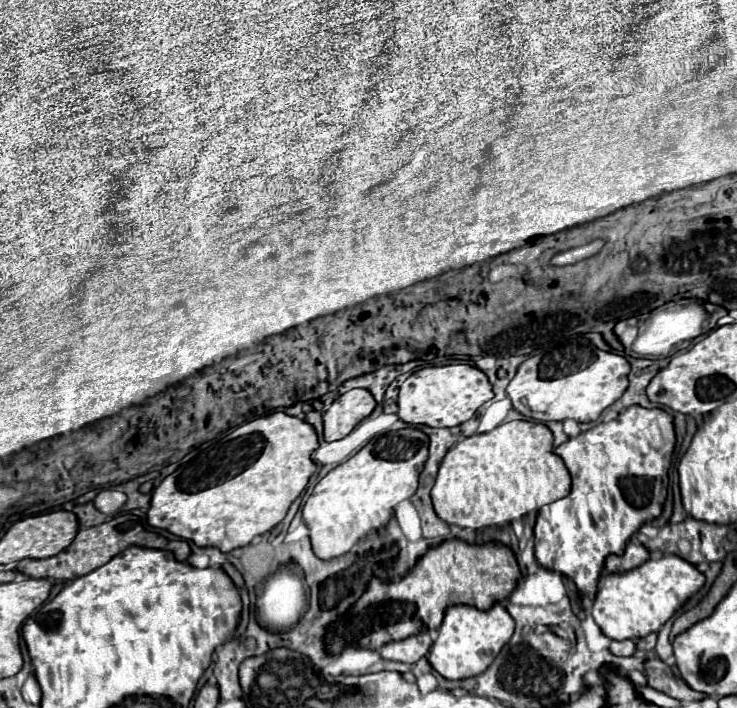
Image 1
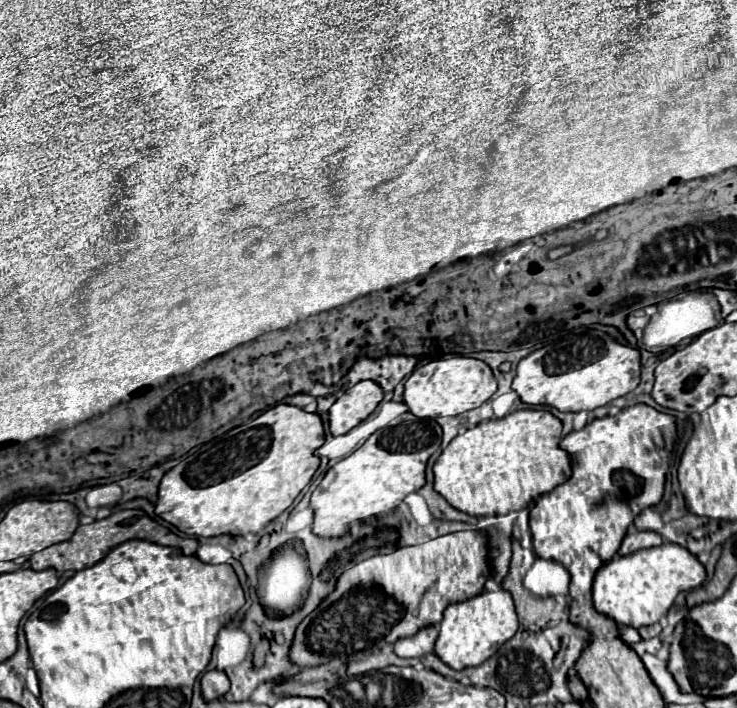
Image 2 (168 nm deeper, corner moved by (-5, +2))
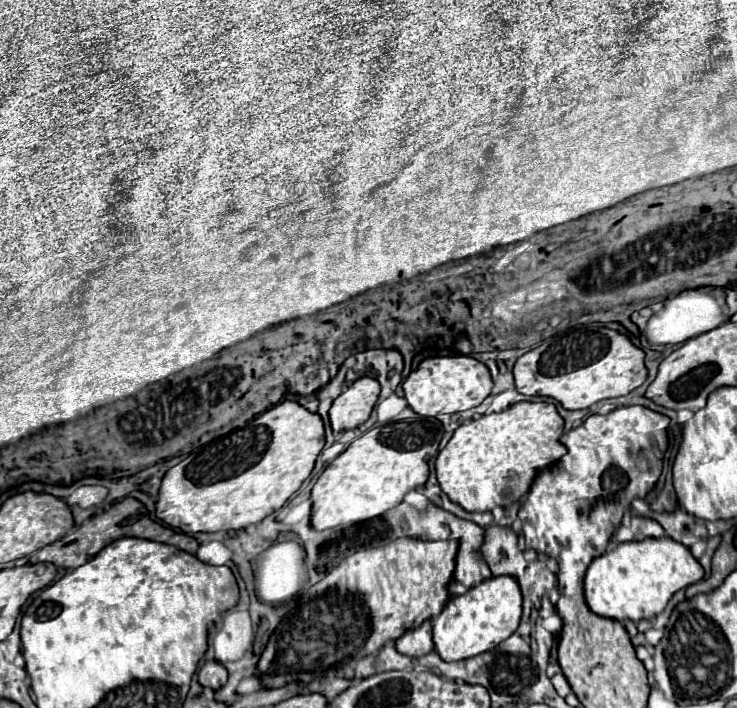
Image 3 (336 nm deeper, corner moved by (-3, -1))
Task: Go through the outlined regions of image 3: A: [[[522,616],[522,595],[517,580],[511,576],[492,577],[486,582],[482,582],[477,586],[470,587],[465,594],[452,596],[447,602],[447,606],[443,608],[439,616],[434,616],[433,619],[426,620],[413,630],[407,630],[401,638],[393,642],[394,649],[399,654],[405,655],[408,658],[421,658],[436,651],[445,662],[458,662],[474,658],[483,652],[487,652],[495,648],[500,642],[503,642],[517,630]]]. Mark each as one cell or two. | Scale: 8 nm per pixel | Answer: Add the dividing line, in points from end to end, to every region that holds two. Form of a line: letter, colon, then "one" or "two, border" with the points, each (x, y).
A: two, border (430, 620), (432, 635), (434, 650)

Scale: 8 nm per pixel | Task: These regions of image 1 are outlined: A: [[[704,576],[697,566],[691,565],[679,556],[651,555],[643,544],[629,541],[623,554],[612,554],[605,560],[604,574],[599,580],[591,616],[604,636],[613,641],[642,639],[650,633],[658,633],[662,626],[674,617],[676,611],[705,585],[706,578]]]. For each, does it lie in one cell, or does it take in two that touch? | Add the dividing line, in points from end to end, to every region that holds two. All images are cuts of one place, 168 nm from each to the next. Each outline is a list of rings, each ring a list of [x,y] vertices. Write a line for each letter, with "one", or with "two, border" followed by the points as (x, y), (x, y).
A: two, border (652, 555), (630, 570), (604, 573)

